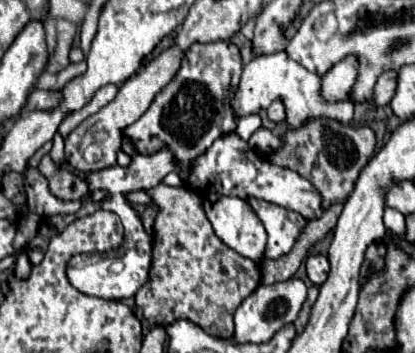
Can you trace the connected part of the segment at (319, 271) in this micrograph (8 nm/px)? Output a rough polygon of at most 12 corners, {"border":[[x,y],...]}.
{"border":[[323,255],[307,259],[307,275],[319,287],[327,281],[329,261]]}

